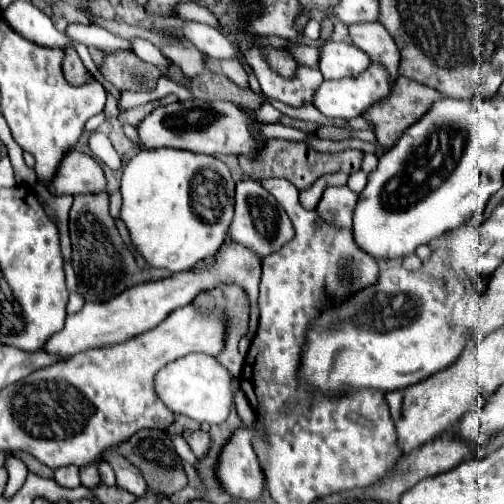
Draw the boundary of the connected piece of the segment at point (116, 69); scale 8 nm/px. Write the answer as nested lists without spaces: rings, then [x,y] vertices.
[[[106,50],[102,60],[102,76],[114,84],[116,90],[148,92],[156,88],[160,68],[140,60],[132,50]]]

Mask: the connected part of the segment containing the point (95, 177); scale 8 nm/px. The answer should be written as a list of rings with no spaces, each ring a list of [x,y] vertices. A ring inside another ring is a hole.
[[[72,150],[64,156],[48,190],[52,194],[100,194],[106,192],[106,176],[94,156]]]

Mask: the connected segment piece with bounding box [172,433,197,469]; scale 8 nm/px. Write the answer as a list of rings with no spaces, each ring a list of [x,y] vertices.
[[[175,434],[174,438],[172,438],[172,443],[174,449],[179,457],[188,460],[188,462],[192,465],[193,468],[197,469],[197,458],[195,457],[194,453],[184,440],[184,438],[180,434]]]

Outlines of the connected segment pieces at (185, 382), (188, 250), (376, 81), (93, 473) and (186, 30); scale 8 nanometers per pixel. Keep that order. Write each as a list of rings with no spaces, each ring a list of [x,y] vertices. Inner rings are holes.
[[[188,354],[170,362],[156,374],[156,392],[160,400],[174,412],[174,422],[179,416],[188,416],[201,423],[220,424],[228,418],[234,404],[234,382],[238,382],[238,376],[228,372],[228,368],[224,368],[214,356]]]
[[[160,148],[160,150],[140,150],[124,168],[122,174],[122,220],[126,222],[132,242],[136,248],[140,248],[140,254],[148,260],[150,266],[154,268],[168,268],[172,272],[182,272],[192,268],[198,260],[212,256],[218,252],[218,248],[224,244],[228,226],[234,216],[234,194],[236,194],[236,184],[232,180],[230,168],[218,160],[216,156],[210,154],[196,154],[188,150],[176,150],[176,148]],[[204,170],[212,170],[216,176],[216,190],[214,190],[214,200],[218,206],[214,208],[216,218],[206,220],[194,204],[192,192],[194,192],[194,180],[200,178]]]
[[[370,62],[370,66],[354,76],[354,78],[342,78],[342,80],[324,80],[320,84],[320,88],[316,90],[316,100],[314,100],[314,106],[330,116],[330,118],[356,118],[360,114],[364,114],[370,106],[382,102],[390,90],[392,90],[392,78],[390,78],[390,72],[380,64],[380,62]]]
[[[100,454],[98,456],[98,460],[94,460],[94,464],[90,464],[90,466],[86,466],[86,468],[80,468],[80,480],[82,480],[82,486],[92,486],[92,484],[96,484],[98,480],[100,480],[100,476],[98,476],[98,464],[100,462],[104,462],[104,454]]]
[[[184,20],[182,26],[184,38],[188,38],[200,52],[212,58],[238,58],[234,46],[212,26],[200,24],[194,20]]]

